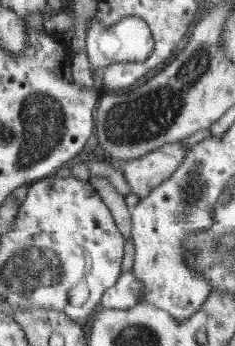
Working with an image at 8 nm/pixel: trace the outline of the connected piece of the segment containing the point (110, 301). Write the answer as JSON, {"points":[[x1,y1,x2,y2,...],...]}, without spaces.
{"points":[[126,264,126,272,122,273,118,283,104,294,101,306,106,309,126,310,137,304,146,304,146,284,136,278,133,266]]}

